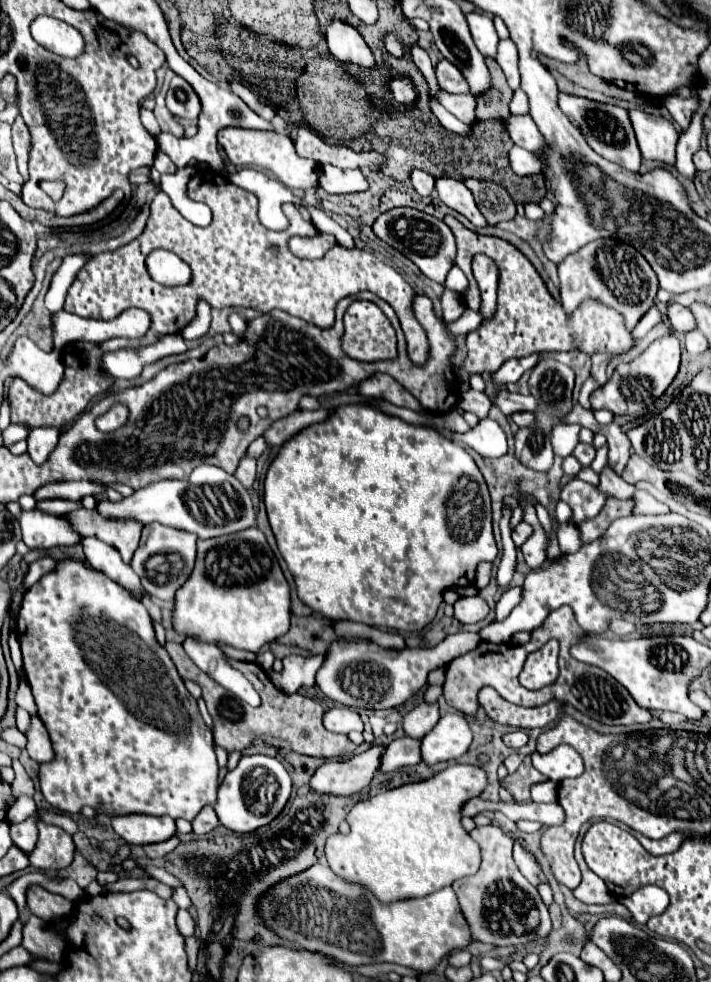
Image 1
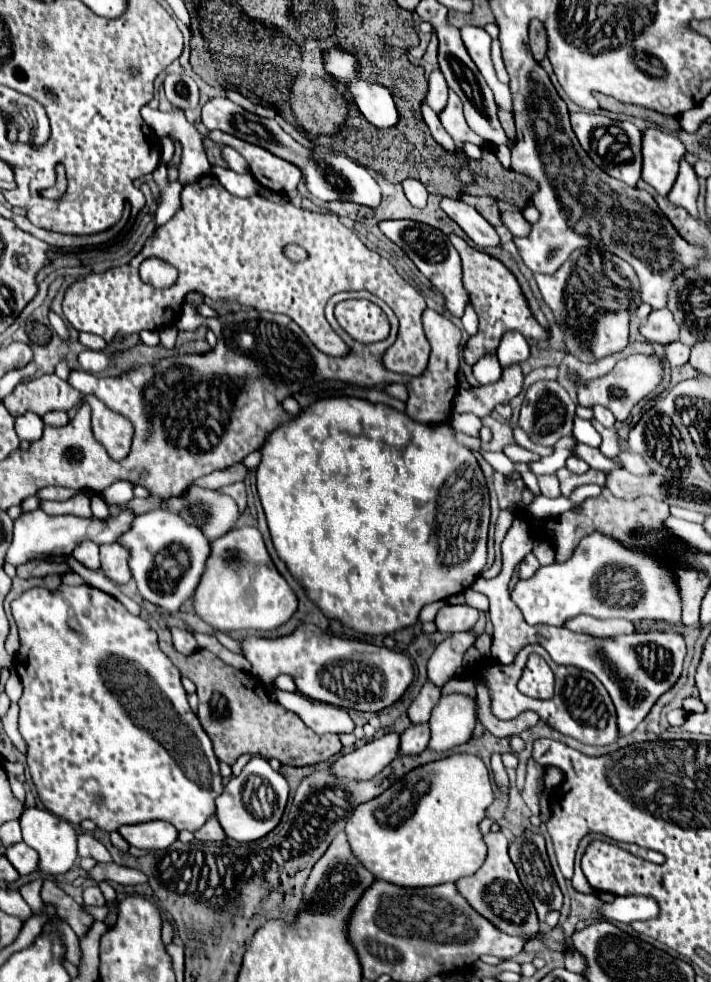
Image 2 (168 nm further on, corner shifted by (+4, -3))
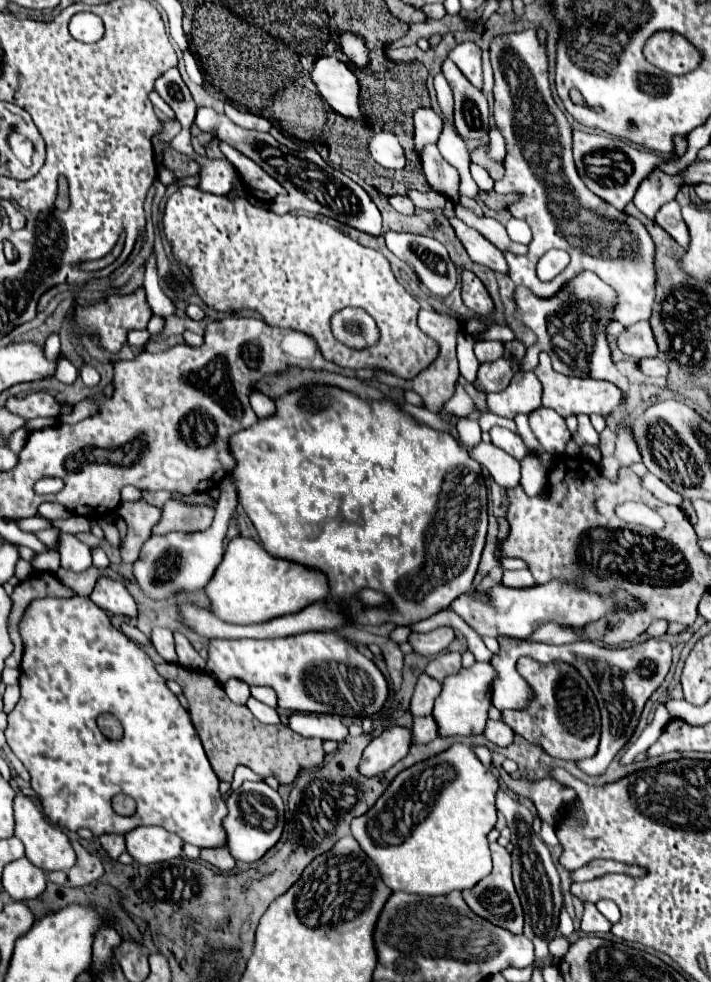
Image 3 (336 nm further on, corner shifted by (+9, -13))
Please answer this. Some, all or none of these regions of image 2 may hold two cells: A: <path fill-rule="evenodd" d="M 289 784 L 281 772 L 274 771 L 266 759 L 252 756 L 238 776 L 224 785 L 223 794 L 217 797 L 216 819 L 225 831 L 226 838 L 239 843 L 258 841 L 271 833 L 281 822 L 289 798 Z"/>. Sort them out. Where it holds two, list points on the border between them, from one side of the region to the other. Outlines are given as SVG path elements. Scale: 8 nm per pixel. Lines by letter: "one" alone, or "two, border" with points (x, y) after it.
A: one

